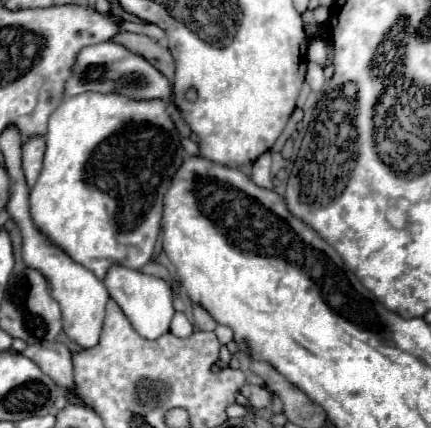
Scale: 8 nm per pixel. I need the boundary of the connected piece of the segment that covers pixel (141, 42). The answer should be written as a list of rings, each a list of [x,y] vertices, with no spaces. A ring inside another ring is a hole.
[[[127,31],[119,33],[117,37],[113,37],[113,41],[121,43],[121,45],[127,45],[127,49],[131,49],[131,51],[143,55],[143,57],[145,57],[147,61],[151,61],[163,75],[167,75],[169,81],[173,81],[173,71],[175,71],[173,57],[171,57],[169,49],[167,49],[163,43],[159,43],[159,41],[155,41],[155,39],[147,37],[147,35],[127,33]]]

